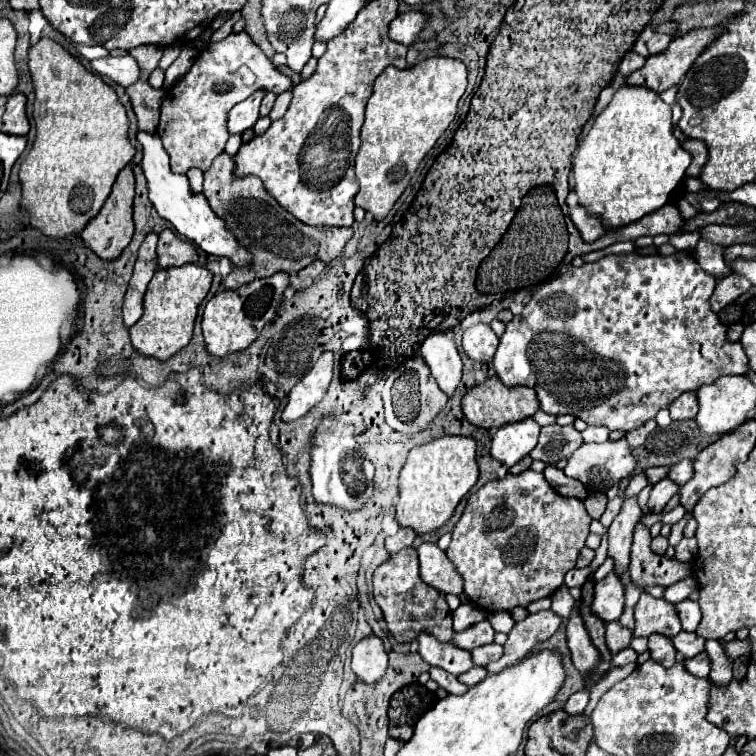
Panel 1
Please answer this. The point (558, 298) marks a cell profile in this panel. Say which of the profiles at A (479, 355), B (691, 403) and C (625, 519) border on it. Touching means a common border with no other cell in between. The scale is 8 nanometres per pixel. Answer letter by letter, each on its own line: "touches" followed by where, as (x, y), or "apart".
A: touches (495, 350)
B: touches (680, 395)
C: apart

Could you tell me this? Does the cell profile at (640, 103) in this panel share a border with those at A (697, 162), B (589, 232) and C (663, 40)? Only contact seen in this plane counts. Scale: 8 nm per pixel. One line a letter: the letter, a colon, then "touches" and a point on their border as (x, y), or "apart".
A: touches (688, 154)
B: touches (593, 216)
C: apart

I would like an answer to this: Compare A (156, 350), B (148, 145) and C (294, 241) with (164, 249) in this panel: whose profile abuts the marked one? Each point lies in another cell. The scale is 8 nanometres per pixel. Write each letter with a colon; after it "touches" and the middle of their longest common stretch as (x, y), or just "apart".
A: touches (178, 266)
B: touches (193, 243)
C: apart

